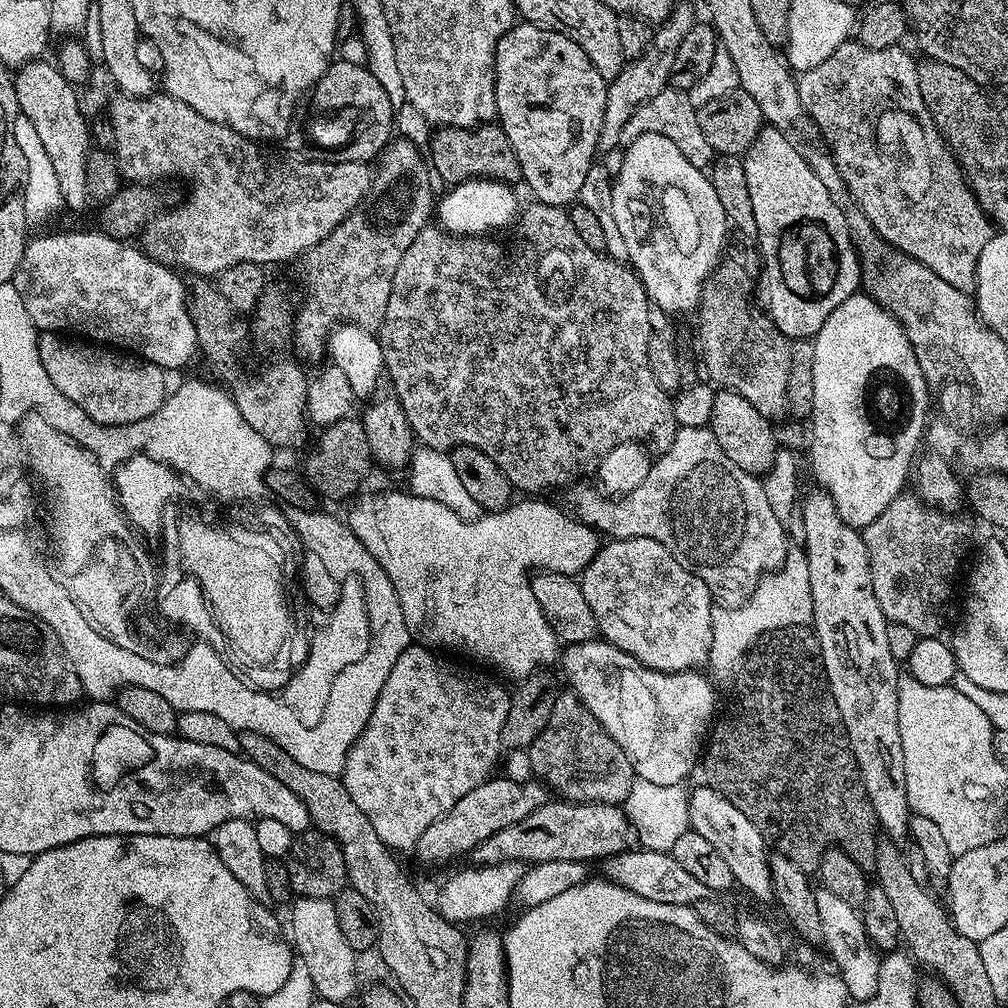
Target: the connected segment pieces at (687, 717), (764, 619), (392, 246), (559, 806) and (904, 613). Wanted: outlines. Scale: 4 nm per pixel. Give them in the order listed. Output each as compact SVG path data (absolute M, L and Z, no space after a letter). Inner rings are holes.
M600 638L587 644L569 644L563 651L560 668L568 679L567 687L576 693L586 710L590 710L590 714L594 714L594 718L602 722L606 734L610 734L610 738L614 738L614 742L622 746L632 764L633 773L641 780L654 782L654 786L683 785L684 779L695 768L697 771L706 737L717 715L716 692L712 689L711 682L703 676L703 671L659 672L642 666L642 662L618 650L618 646Z
M789 547L788 557L779 570L763 577L752 597L736 608L716 606L712 609L712 645L707 667L718 675L728 675L748 654L748 649L768 632L779 628L802 628L812 623L810 566L803 547Z
M396 138L380 153L378 163L380 169L375 169L371 196L367 203L355 208L332 233L322 238L322 242L318 242L318 246L311 248L298 260L300 280L304 283L304 310L299 323L299 346L312 362L325 355L326 341L342 318L349 324L360 324L369 330L379 325L386 314L386 302L390 302L390 286L394 282L398 262L402 262L402 254L406 254L410 242L418 238L420 231L429 227L431 220L428 219L433 219L434 216L434 176L426 163L425 153L423 156L410 141Z
M556 798L547 804L543 804L538 810L534 810L526 818L522 818L522 822L514 822L514 826L506 826L506 830L498 830L498 834L494 834L490 838L486 838L486 842L482 842L480 845L475 848L474 851L470 853L471 859L477 865L482 864L501 864L507 860L517 861L525 866L533 866L535 864L541 864L542 862L578 862L583 864L585 862L593 862L592 860L600 860L605 856L605 858L610 858L616 853L620 852L621 849L625 847L624 844L628 840L628 832L630 836L630 820L629 817L624 815L623 807L617 806L615 804L573 804L571 802L565 802L563 799Z
M905 490L901 492L898 498L894 498L894 502L890 502L890 506L886 506L886 510L882 514L878 514L878 518L874 518L874 522L870 522L870 526L863 528L862 535L866 542L866 554L870 558L870 574L874 582L874 598L878 598L878 606L882 606L882 614L888 619L889 625L901 624L902 627L917 632L915 635L920 638L935 636L942 632L946 606L952 598L953 587L956 584L956 567L963 562L964 555L968 552L968 524L964 520L959 520L956 516L958 515L945 514L943 511L929 506L915 491Z

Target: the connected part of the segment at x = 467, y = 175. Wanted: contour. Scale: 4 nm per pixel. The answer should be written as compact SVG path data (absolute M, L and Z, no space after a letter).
M499 123L481 124L479 128L442 128L437 127L432 136L432 156L430 152L430 168L437 177L445 180L445 185L455 186L464 180L498 180L513 182L521 179L518 158L510 146L510 138L500 129Z

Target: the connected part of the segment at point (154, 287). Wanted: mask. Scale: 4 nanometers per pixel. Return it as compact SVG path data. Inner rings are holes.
M103 230L97 232L56 232L53 236L40 236L37 240L29 239L24 246L22 262L16 271L15 286L18 294L22 294L22 302L26 306L26 314L30 314L32 323L40 332L58 332L61 334L79 334L85 341L95 342L101 346L111 346L144 360L154 362L159 368L171 370L180 368L192 355L197 355L198 347L195 334L195 324L188 309L189 289L179 280L177 273L167 264L152 260L148 253L139 247L131 248L131 243L116 240Z

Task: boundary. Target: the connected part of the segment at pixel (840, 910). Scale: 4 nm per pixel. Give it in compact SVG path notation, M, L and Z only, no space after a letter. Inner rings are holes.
M820 886L815 889L818 919L822 922L822 948L832 955L836 963L835 971L846 986L852 1000L869 1000L878 990L881 953L873 948L870 938L866 938L866 926L859 911L850 902L842 902L838 894Z

